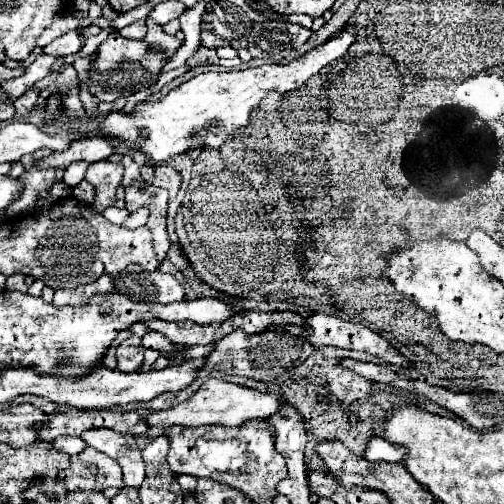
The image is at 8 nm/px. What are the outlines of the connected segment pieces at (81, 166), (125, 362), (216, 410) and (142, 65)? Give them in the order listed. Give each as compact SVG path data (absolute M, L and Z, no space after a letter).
M73 162L65 168L65 176L63 176L63 182L71 188L75 188L83 176L85 176L85 170L87 170L87 162Z
M129 338L121 346L117 346L117 362L121 372L137 372L143 364L143 348L139 338Z
M209 378L189 400L181 402L175 408L169 410L159 410L149 414L149 426L151 428L169 428L175 424L181 426L205 426L205 424L221 424L221 426L241 426L247 420L267 420L271 418L277 410L281 410L285 400L279 394L263 394L239 384L231 384L225 380Z
M113 32L105 42L99 44L93 58L93 68L89 70L89 76L85 80L79 80L79 88L85 86L101 102L113 102L121 96L127 98L139 90L153 86L167 60L169 58L161 50L151 48L145 40L127 40L121 34Z

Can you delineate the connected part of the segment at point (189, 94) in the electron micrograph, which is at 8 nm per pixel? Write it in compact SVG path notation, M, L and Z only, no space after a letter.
M345 28L325 44L309 50L305 56L291 64L263 64L257 68L237 70L237 72L205 72L197 74L177 90L169 92L159 102L141 102L133 114L111 112L99 122L103 134L113 134L125 138L133 148L145 152L153 162L163 162L169 156L189 152L193 148L211 146L219 148L233 130L245 126L253 106L259 106L267 92L277 92L285 96L301 88L311 76L315 76L325 64L341 58L355 40L355 28Z

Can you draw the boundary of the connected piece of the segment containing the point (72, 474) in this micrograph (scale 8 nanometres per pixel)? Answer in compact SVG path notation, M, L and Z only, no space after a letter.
M85 448L81 454L71 456L69 468L59 472L59 482L65 484L69 492L75 490L97 490L103 492L107 486L123 486L121 468L103 452L95 448Z

